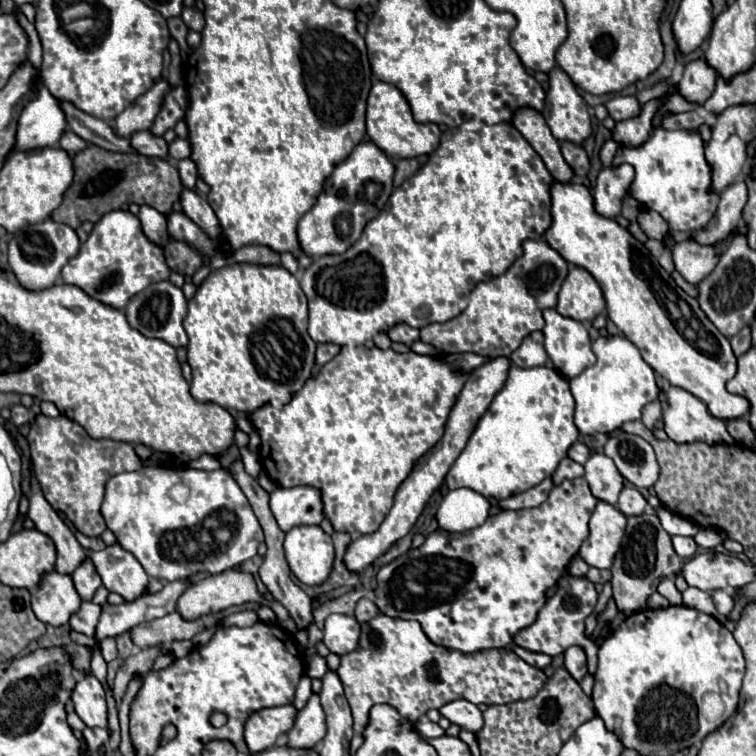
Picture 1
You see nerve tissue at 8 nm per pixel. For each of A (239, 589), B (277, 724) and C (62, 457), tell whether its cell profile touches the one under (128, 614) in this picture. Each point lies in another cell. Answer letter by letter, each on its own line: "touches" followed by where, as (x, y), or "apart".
A: touches (180, 596)
B: apart
C: apart

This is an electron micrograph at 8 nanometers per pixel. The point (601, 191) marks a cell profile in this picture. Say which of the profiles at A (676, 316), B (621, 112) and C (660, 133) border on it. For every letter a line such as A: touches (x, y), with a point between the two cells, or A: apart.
A: touches (596, 211)
B: apart
C: touches (633, 173)

